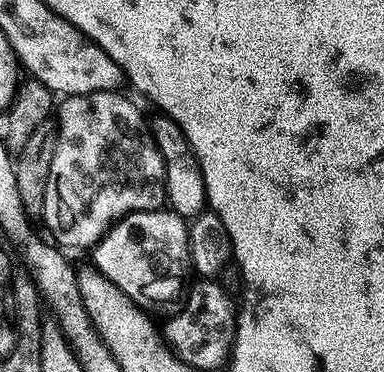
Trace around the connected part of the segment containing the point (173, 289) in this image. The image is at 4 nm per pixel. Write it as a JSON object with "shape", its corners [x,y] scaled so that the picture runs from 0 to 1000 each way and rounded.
{"shape":[[[445,562],[352,567],[320,578],[237,667],[237,704],[365,825],[438,825],[492,780],[505,739],[490,632],[492,602],[479,581]]]}

